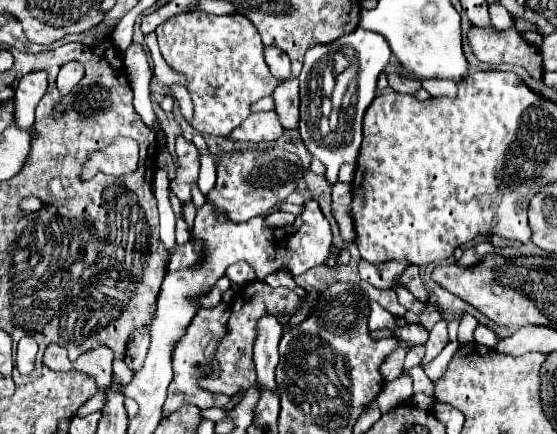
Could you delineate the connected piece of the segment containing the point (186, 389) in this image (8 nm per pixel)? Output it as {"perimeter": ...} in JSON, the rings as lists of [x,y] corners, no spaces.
{"perimeter":[[[222,301],[218,306],[214,306],[214,308],[200,308],[198,314],[194,316],[192,324],[186,328],[184,338],[174,348],[174,358],[172,358],[174,378],[172,378],[170,386],[168,386],[168,398],[166,398],[164,410],[162,410],[164,416],[172,414],[174,410],[178,410],[184,404],[194,404],[198,408],[214,408],[214,406],[222,408],[230,400],[224,394],[212,394],[213,392],[208,392],[208,390],[204,390],[204,388],[200,388],[196,384],[202,376],[206,376],[210,372],[210,360],[216,354],[218,342],[227,334],[227,322],[230,316],[230,304]]]}

